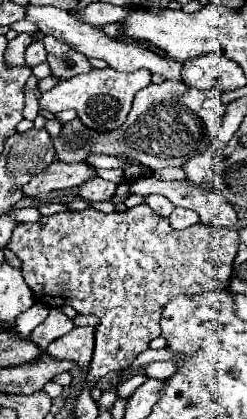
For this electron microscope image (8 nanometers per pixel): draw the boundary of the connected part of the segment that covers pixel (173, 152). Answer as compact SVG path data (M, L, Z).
M165 81L161 85L149 85L133 99L133 107L127 121L119 129L97 131L81 123L79 117L61 125L61 135L51 137L57 161L61 163L85 163L89 153L131 157L151 167L153 171L165 167L181 167L191 157L203 153L215 139L221 117L225 115L225 103L219 89L193 89L185 83Z

